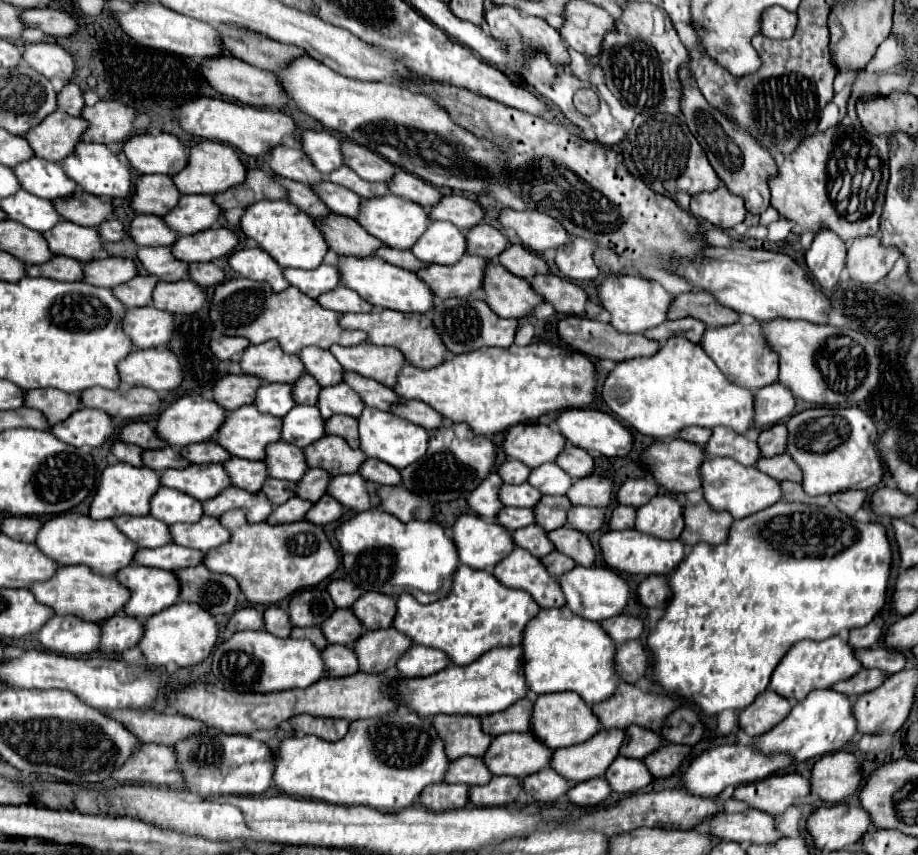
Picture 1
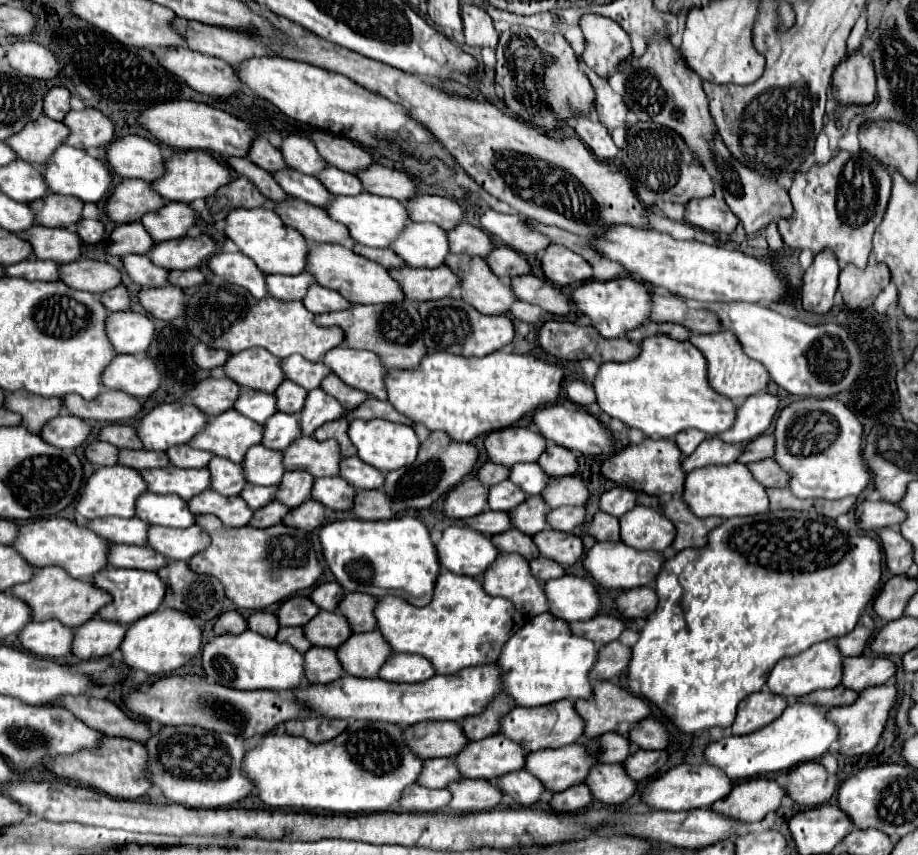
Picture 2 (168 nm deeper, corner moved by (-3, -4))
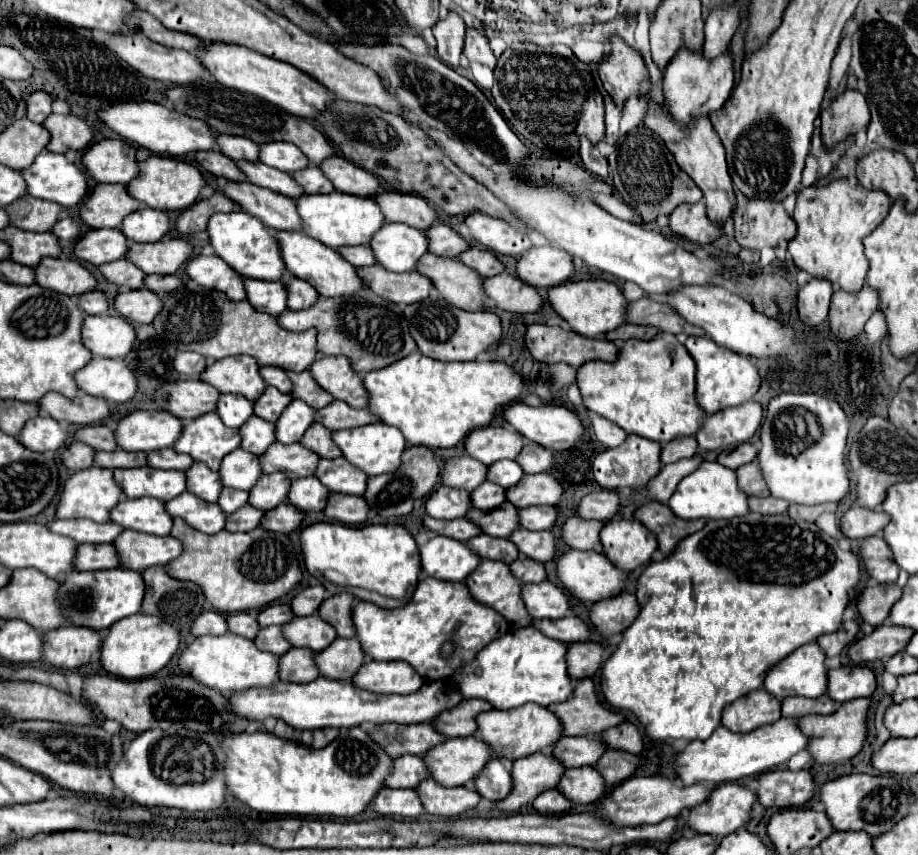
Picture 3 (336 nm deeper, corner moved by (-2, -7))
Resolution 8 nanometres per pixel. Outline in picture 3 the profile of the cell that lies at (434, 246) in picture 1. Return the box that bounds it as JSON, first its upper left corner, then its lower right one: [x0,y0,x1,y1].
[371,224,429,272]

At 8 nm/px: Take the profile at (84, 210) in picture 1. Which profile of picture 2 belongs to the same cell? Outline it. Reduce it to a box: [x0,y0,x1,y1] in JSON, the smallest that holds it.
[30,195,82,227]

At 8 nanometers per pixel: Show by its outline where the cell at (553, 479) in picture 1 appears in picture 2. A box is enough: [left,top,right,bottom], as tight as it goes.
[510,463,550,495]

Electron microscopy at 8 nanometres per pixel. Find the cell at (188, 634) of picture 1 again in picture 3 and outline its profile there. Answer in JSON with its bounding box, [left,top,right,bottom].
[101,614,181,680]

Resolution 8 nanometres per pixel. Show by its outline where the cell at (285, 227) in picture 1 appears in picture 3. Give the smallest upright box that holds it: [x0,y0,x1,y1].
[207,212,285,280]

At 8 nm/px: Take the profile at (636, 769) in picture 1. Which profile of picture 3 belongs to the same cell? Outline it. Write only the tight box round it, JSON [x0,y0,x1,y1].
[557,768,607,804]

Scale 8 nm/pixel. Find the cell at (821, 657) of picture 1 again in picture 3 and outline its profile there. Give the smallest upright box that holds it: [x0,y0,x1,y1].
[765,644,827,700]

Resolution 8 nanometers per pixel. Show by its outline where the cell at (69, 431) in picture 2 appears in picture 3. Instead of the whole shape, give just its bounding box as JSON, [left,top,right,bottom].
[19,416,67,452]

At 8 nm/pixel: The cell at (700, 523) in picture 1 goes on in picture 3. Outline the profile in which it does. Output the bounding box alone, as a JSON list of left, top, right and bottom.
[635,502,705,556]

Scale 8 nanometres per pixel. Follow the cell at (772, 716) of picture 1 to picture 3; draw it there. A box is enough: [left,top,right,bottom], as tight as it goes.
[721,690,781,732]

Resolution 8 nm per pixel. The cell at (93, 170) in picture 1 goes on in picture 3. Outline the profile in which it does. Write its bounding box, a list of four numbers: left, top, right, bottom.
[23,150,89,208]

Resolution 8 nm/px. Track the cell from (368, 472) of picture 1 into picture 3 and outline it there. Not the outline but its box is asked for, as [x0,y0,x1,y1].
[315,458,367,494]

